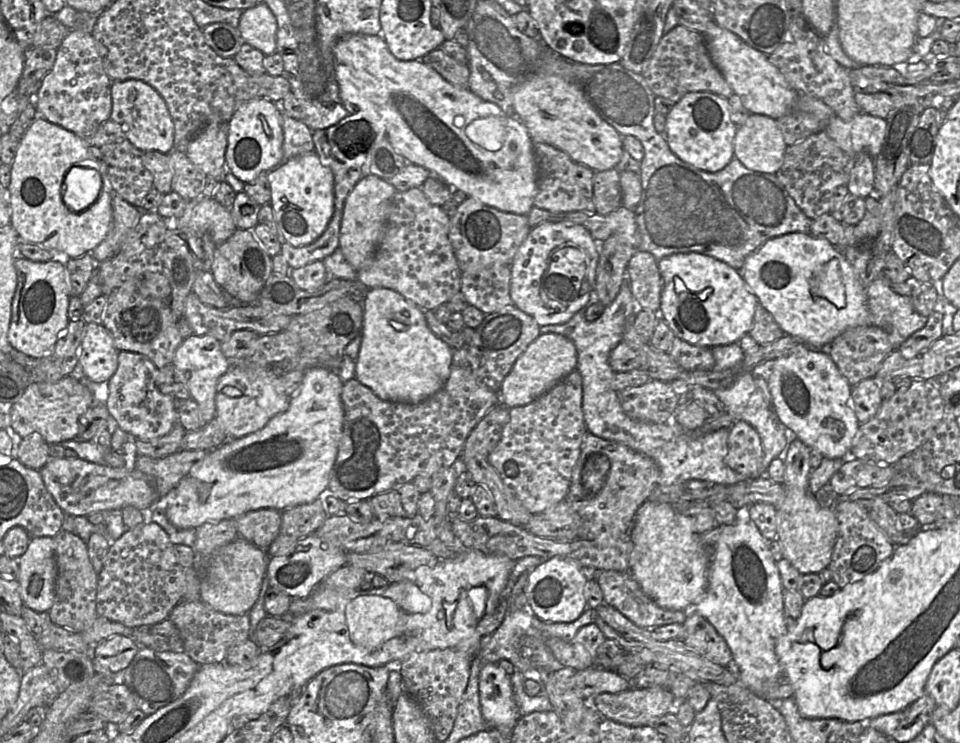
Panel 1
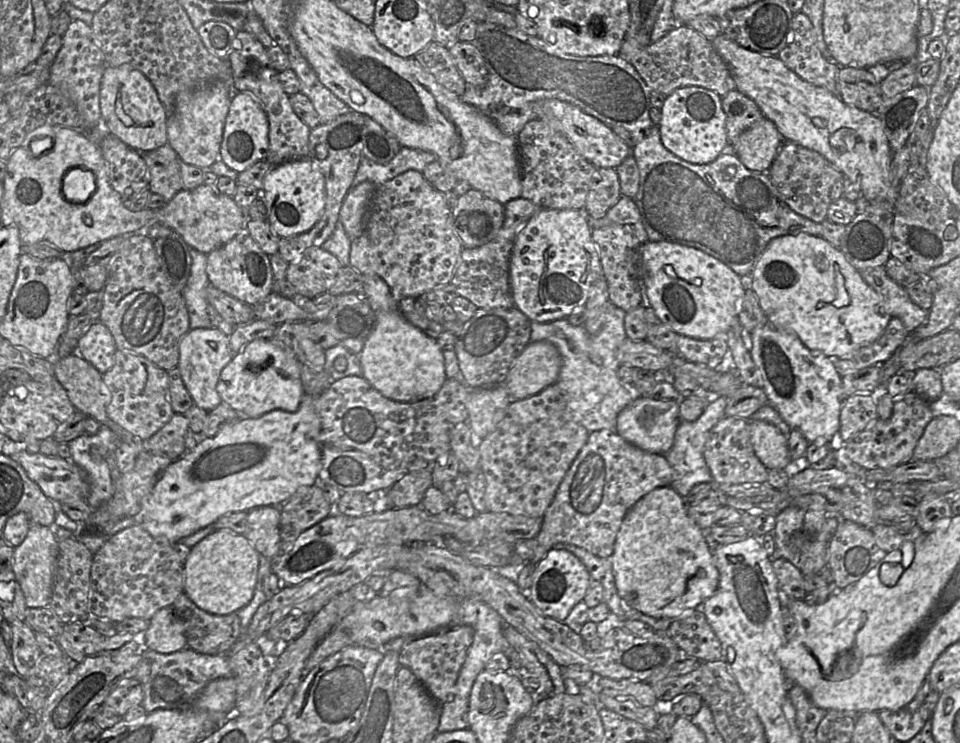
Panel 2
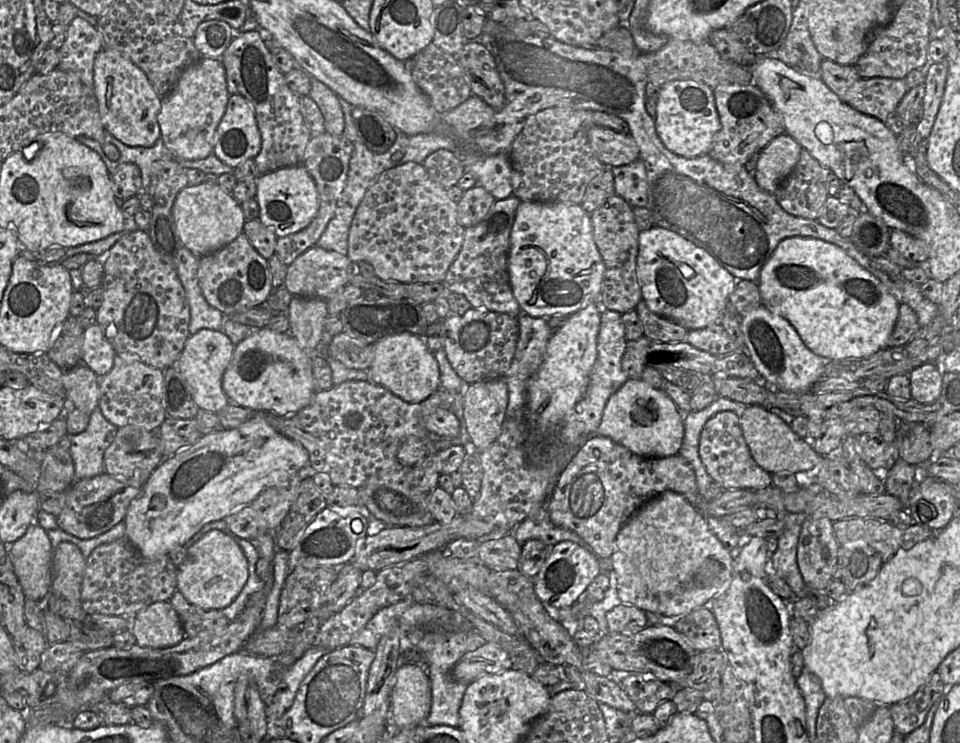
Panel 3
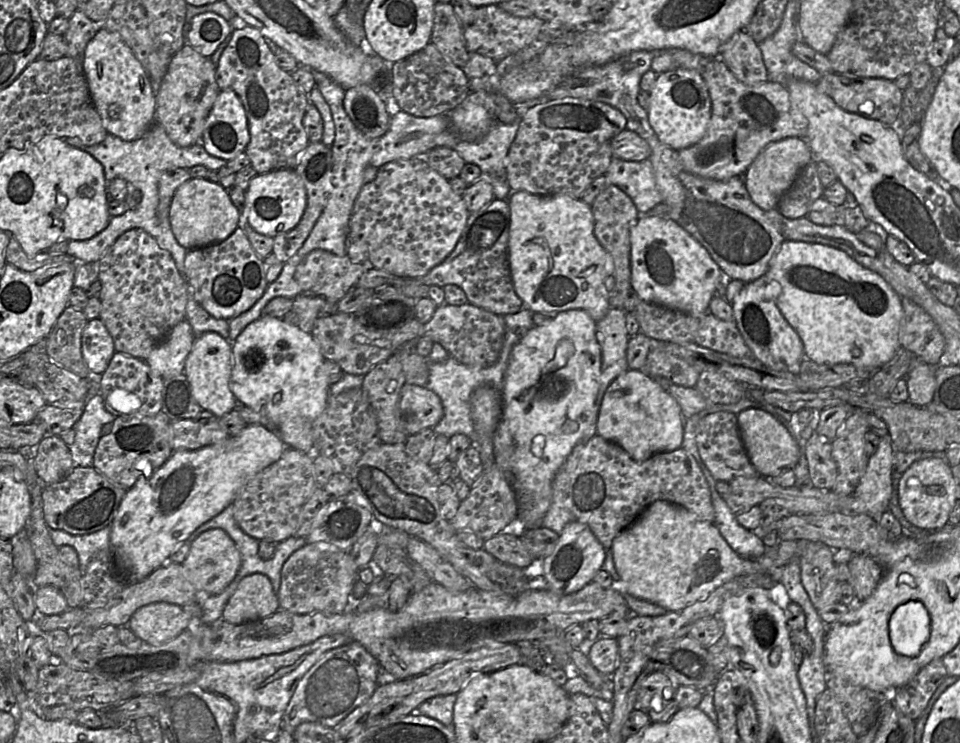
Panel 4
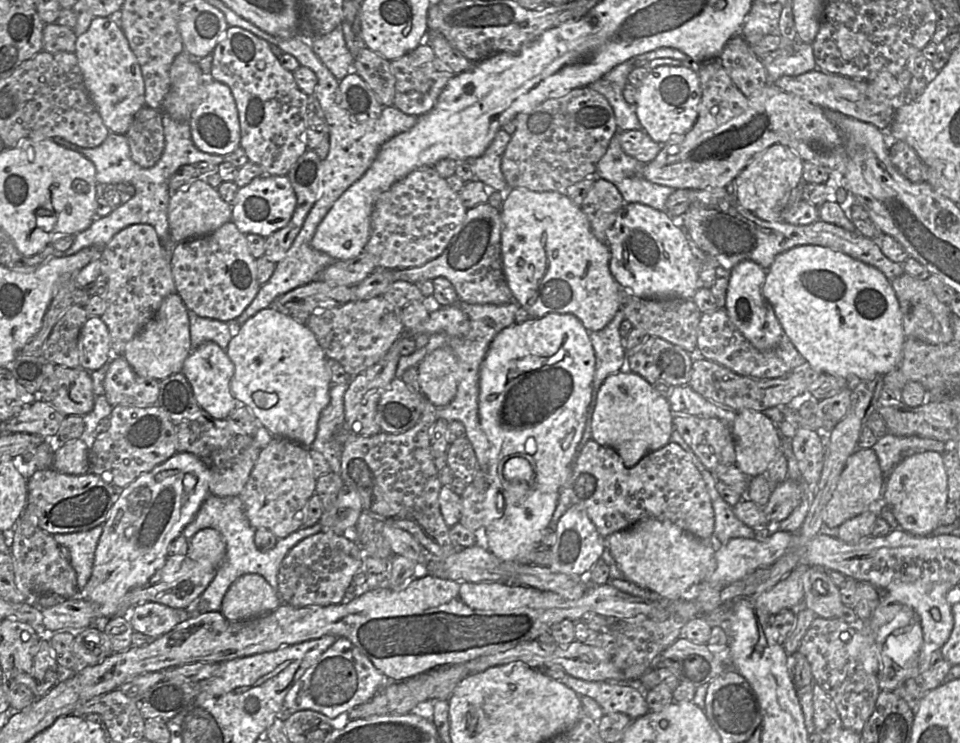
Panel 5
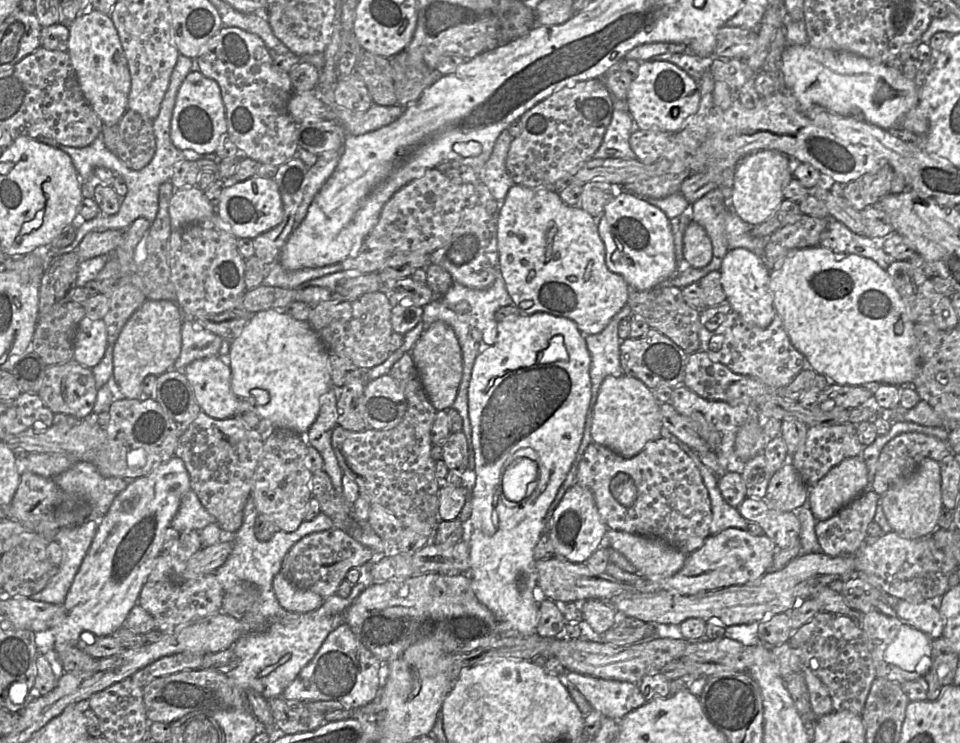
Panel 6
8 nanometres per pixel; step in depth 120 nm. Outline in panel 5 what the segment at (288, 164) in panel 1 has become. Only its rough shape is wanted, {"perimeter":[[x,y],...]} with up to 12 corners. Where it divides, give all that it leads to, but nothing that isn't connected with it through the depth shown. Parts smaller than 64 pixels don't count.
{"perimeter":[[287,176],[239,188],[231,222],[267,238],[288,225],[297,196]]}

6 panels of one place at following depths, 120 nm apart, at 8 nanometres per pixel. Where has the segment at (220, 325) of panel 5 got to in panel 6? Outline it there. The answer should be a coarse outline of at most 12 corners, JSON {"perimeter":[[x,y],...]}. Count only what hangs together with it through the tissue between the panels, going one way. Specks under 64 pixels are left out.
{"perimeter":[[184,320],[181,353],[170,370],[218,356],[220,336]]}

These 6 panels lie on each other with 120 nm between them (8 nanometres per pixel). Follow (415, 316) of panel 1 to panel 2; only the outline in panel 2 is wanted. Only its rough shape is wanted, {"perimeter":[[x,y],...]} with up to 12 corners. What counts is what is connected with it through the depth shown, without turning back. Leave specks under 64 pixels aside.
{"perimeter":[[377,274],[375,325],[359,354],[384,397],[417,402],[446,381],[444,353]]}

